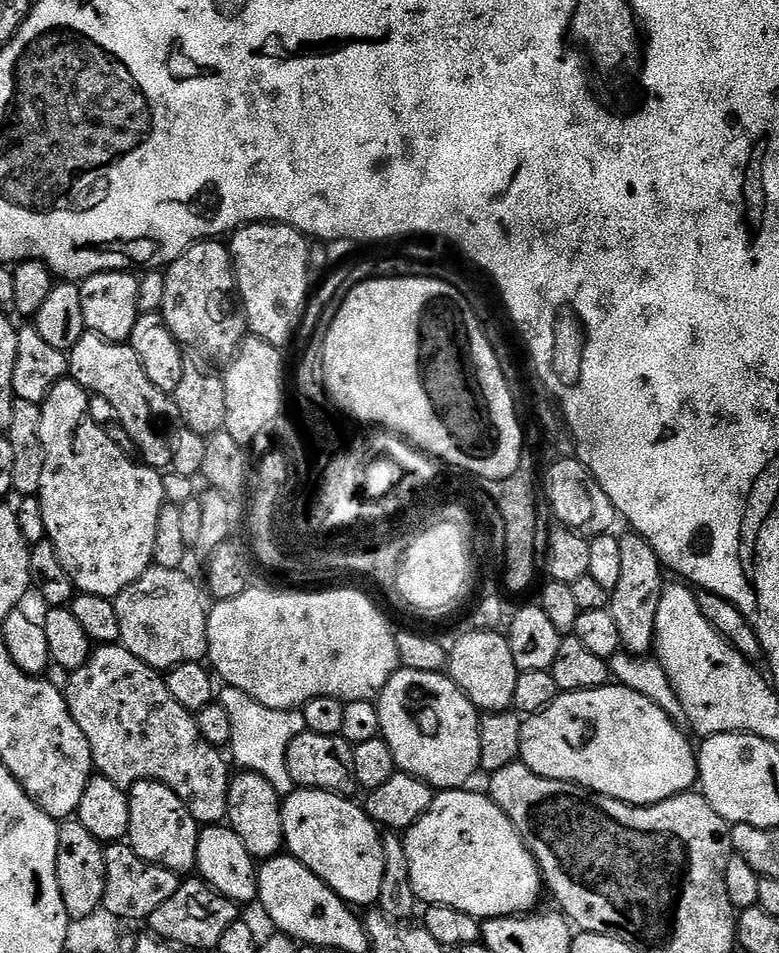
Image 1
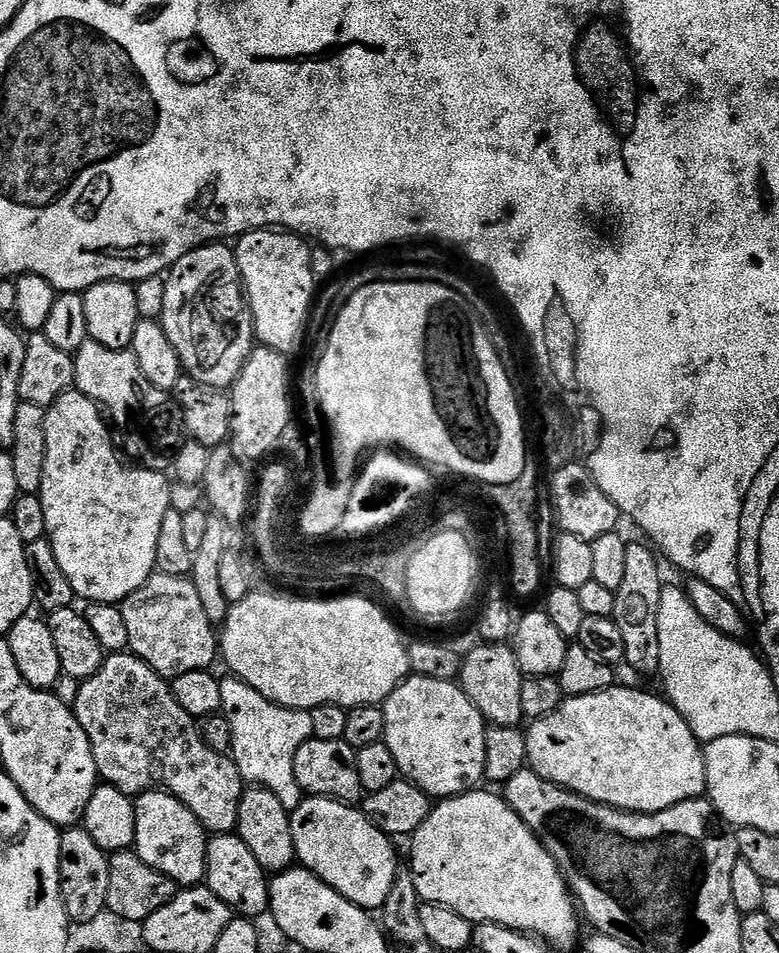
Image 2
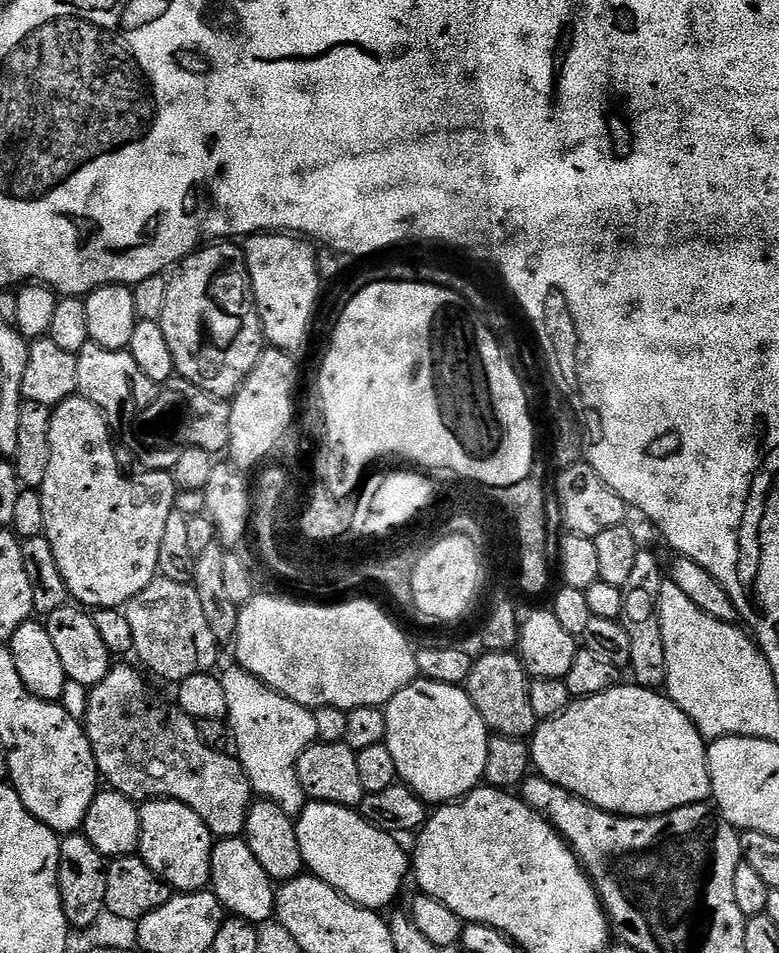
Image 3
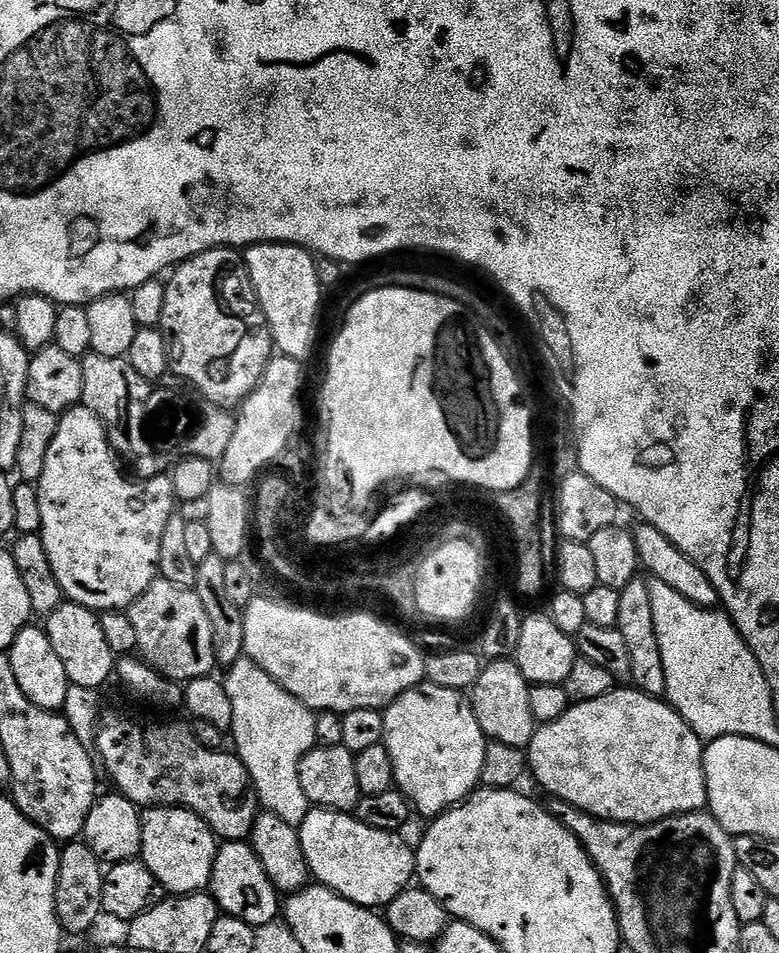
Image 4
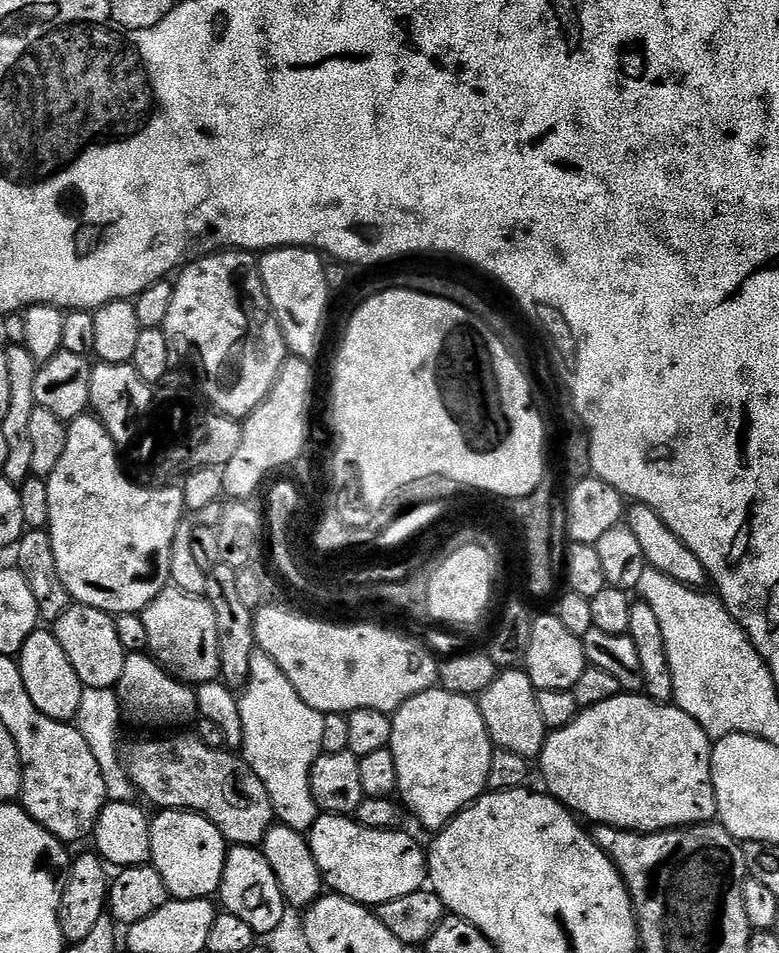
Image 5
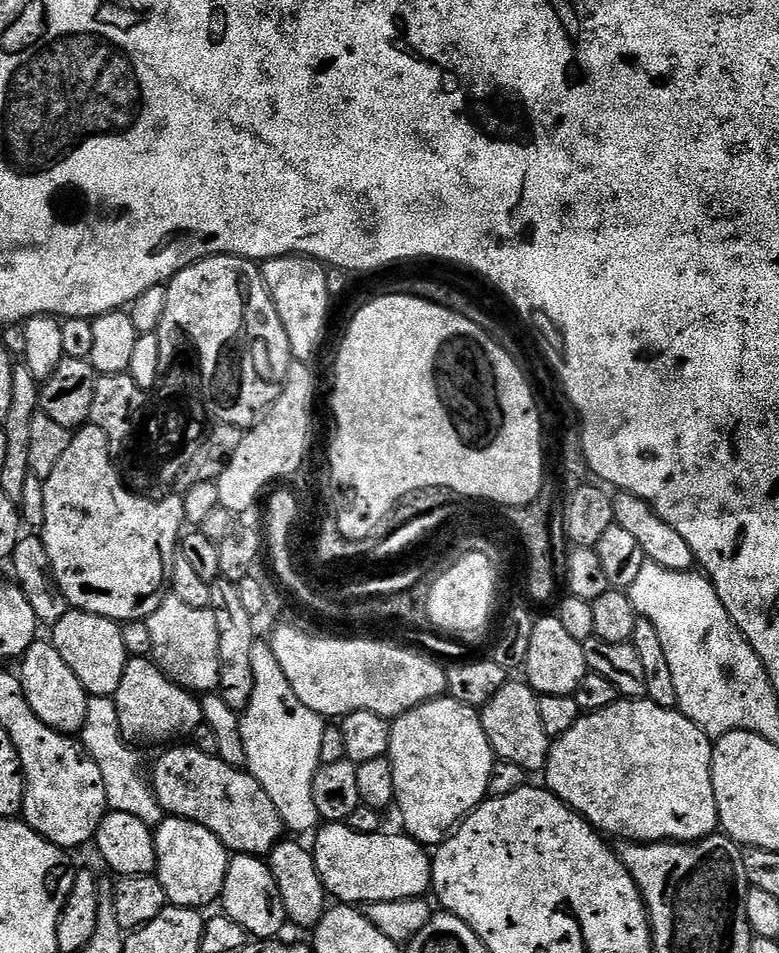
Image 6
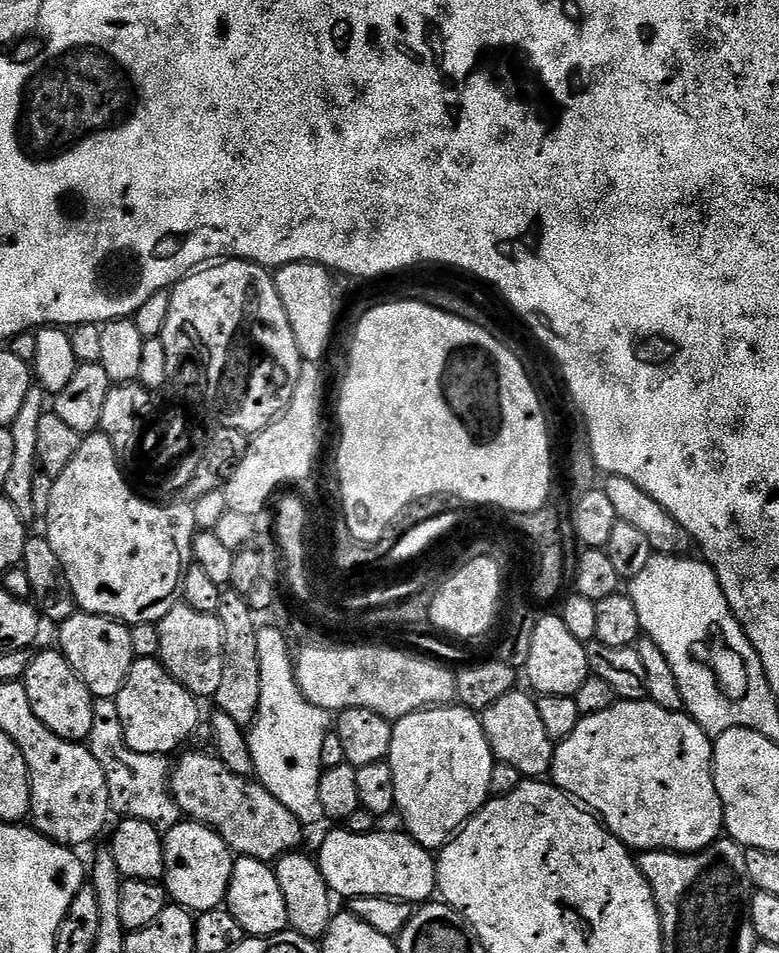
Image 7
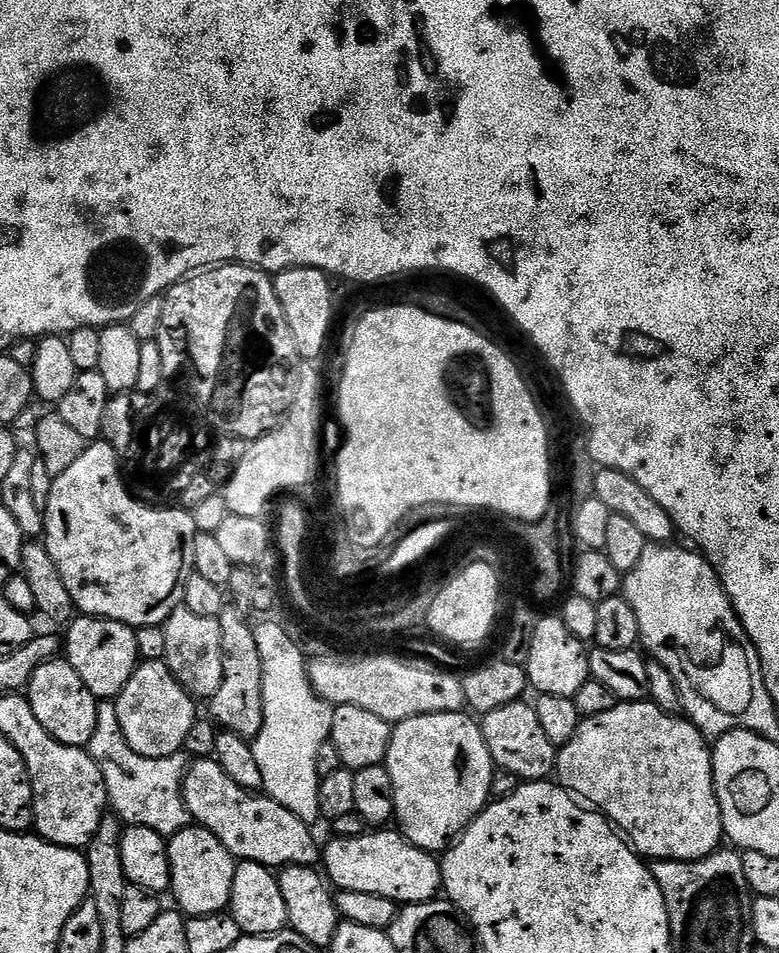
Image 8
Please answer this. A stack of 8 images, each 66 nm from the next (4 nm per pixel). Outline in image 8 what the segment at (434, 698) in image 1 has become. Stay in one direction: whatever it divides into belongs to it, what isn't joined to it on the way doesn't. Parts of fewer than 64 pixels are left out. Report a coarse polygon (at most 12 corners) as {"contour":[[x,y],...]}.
{"contour":[[464,712],[392,729],[399,831],[443,853],[489,803],[492,755]]}

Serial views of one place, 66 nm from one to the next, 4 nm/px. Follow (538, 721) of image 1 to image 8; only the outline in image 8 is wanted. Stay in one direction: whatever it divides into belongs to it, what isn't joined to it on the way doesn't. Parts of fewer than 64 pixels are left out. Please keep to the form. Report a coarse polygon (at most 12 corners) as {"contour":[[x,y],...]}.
{"contour":[[651,702],[581,719],[559,783],[653,861],[724,819],[709,741]]}

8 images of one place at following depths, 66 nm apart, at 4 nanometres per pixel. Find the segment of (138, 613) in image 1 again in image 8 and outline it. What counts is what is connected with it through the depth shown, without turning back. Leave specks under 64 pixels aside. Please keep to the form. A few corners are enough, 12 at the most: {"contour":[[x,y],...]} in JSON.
{"contour":[[178,607],[163,624],[164,663],[189,696],[222,686],[217,618]]}

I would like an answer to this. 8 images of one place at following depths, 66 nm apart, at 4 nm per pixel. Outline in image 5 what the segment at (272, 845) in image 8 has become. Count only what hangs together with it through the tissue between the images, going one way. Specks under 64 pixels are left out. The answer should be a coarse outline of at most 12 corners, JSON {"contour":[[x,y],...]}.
{"contour":[[199,735],[126,752],[135,791],[263,845],[274,809],[239,755]]}

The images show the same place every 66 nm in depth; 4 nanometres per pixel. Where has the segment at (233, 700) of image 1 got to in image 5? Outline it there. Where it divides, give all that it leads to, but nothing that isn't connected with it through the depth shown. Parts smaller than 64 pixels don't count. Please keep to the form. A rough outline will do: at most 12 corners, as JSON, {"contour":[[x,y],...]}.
{"contour":[[265,652],[239,693],[242,758],[277,821],[311,832],[325,713]]}

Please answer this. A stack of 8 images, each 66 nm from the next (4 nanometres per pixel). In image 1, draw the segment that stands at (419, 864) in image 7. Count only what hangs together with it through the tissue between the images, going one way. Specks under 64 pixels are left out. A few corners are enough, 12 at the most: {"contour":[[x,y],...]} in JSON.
{"contour":[[283,797],[287,855],[349,906],[376,904],[381,829],[355,799]]}

